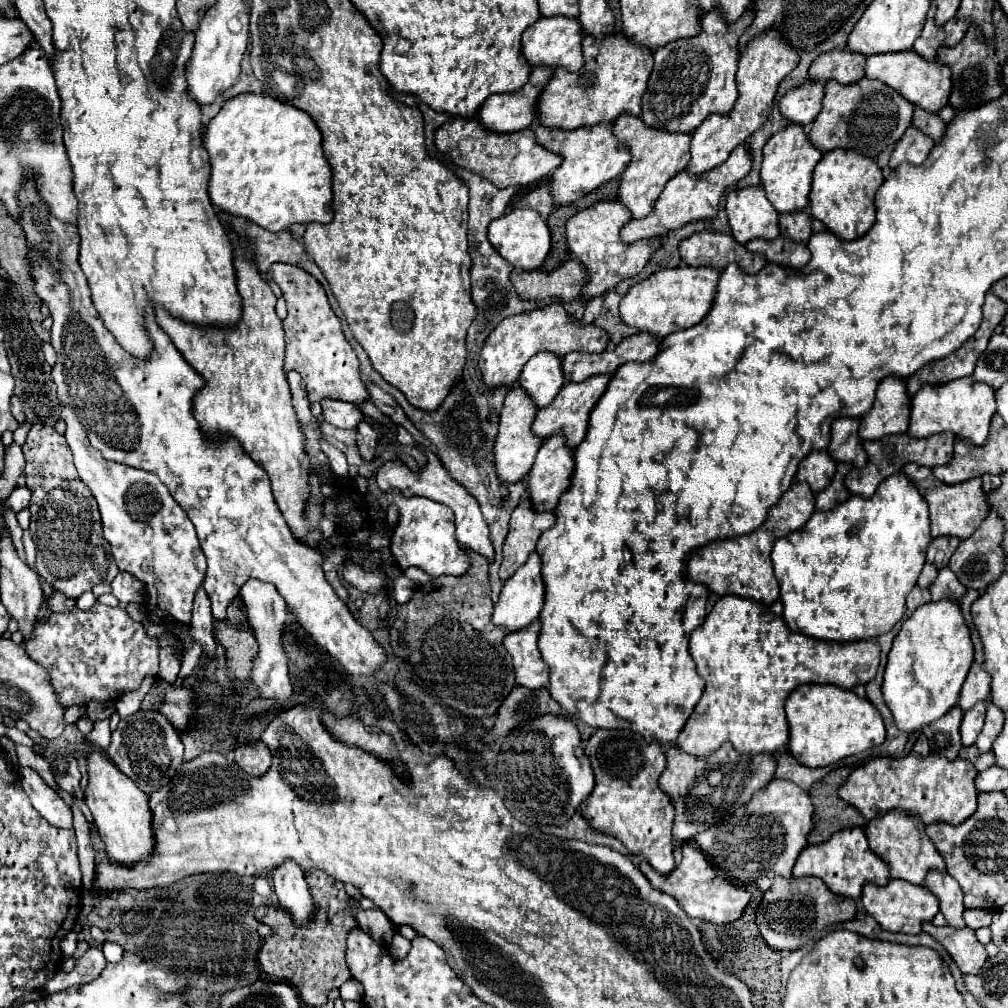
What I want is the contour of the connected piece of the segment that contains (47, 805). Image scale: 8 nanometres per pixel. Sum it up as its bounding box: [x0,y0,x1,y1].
[20,767,72,829]

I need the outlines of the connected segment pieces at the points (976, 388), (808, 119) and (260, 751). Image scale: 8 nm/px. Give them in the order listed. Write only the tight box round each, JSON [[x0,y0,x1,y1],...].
[[910,377,996,445],[780,79,824,125],[234,743,272,777]]

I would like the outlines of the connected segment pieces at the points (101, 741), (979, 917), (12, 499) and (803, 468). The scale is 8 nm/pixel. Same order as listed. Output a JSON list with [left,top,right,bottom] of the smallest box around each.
[[88,719,112,749],[963,909,992,929],[4,485,30,513],[796,449,836,493]]

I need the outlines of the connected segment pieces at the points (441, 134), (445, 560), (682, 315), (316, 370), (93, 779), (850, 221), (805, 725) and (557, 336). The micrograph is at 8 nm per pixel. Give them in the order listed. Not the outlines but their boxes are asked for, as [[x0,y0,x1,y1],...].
[[436,117,562,187],[386,489,470,577],[620,267,720,337],[270,263,370,405],[84,749,154,863],[810,149,884,241],[786,685,886,767],[480,301,608,387]]

